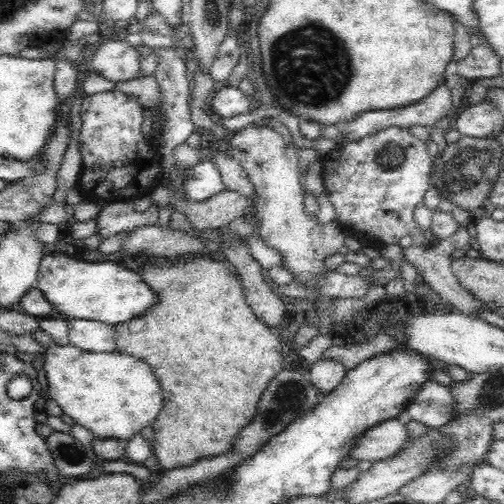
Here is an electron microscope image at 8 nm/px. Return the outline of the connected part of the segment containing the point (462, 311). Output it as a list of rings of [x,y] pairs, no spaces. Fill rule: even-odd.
[[[471,222],[468,225],[460,226],[458,230],[448,238],[436,240],[435,248],[432,246],[422,248],[417,244],[403,248],[402,253],[404,253],[404,256],[402,260],[405,259],[416,266],[423,282],[430,285],[430,288],[436,294],[439,294],[442,299],[452,304],[452,312],[468,318],[477,318],[482,312],[495,312],[495,308],[489,308],[484,302],[479,302],[468,290],[465,290],[463,286],[460,285],[460,281],[456,279],[456,275],[454,275],[451,269],[452,259],[450,258],[456,250],[469,245],[468,240],[470,240],[471,235],[473,235],[470,224]]]

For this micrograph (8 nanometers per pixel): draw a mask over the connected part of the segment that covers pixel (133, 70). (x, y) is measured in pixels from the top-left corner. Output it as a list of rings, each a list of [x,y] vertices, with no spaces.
[[[109,39],[93,54],[93,72],[100,73],[112,82],[128,82],[140,78],[140,59],[145,56],[144,49],[136,51],[125,40]]]

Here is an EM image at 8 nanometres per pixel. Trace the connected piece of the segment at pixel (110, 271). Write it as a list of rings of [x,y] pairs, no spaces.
[[[63,254],[46,255],[39,264],[36,286],[60,317],[96,320],[108,325],[143,316],[159,299],[140,274],[111,261],[77,261]]]

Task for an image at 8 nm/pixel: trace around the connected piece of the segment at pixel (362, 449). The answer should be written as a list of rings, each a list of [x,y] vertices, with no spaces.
[[[398,419],[385,420],[370,428],[348,452],[348,457],[361,460],[379,461],[393,456],[409,440],[406,426]]]

